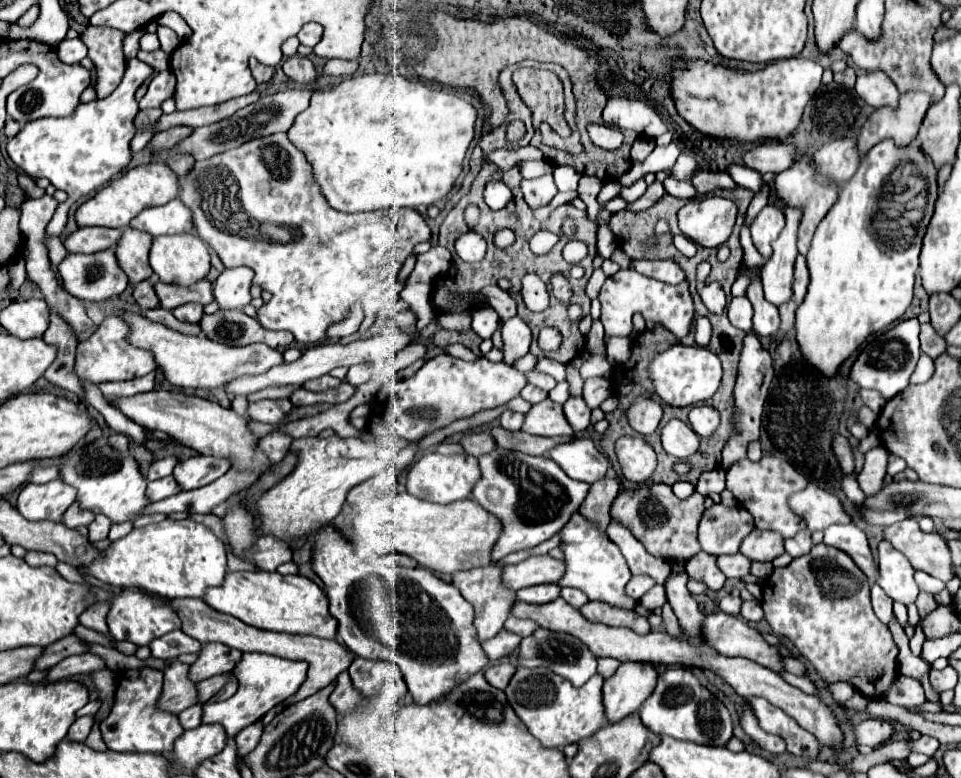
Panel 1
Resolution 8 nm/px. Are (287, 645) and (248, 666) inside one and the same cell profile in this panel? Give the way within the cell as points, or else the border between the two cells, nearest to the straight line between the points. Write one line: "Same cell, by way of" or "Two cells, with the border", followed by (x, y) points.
Two cells, with the border (243, 652), (264, 653), (290, 660), (306, 661), (309, 664), (307, 680), (297, 691), (297, 694), (289, 697), (284, 704)

